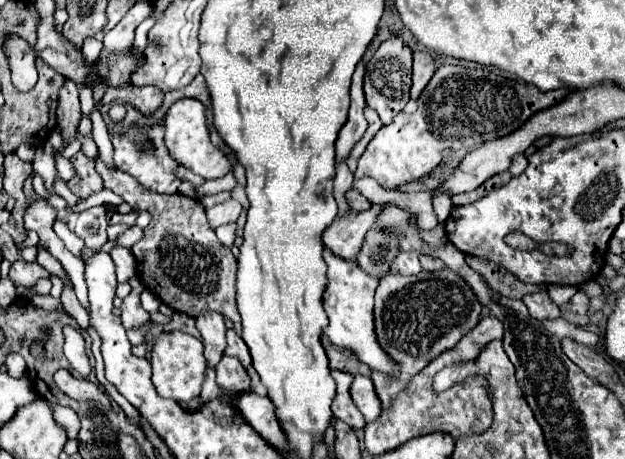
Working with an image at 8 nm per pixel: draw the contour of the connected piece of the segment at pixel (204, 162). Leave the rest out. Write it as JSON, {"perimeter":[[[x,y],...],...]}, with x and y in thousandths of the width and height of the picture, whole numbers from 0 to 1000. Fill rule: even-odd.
{"perimeter":[[[288,216],[278,224],[269,246],[266,246],[266,298],[262,312],[272,329],[272,338],[294,364],[307,368],[326,390],[346,390],[358,386],[362,377],[371,373],[371,359],[365,342],[339,316],[336,307],[336,285],[330,272],[330,233],[317,216]]]}

